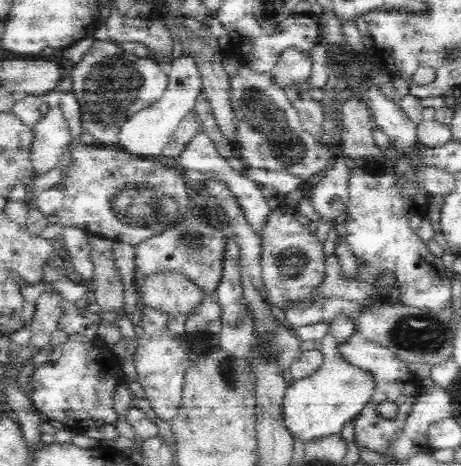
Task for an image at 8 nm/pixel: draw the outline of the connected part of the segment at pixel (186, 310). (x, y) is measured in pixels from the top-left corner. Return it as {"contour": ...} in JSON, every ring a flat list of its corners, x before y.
{"contour":[[179,271,149,276,141,284,140,306,163,311,171,318,190,315,203,300,203,291]]}

